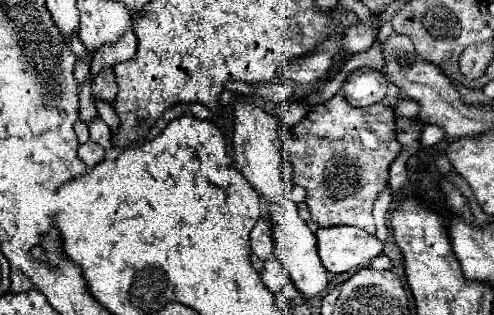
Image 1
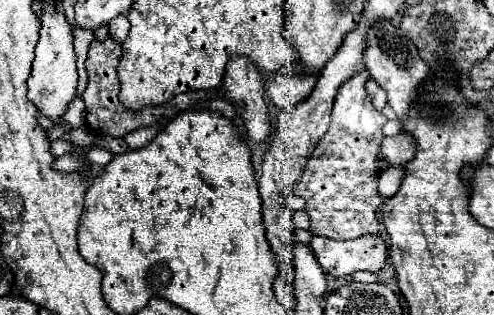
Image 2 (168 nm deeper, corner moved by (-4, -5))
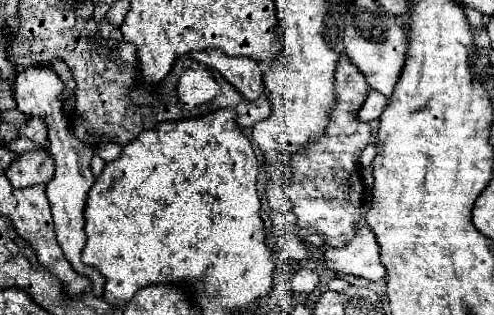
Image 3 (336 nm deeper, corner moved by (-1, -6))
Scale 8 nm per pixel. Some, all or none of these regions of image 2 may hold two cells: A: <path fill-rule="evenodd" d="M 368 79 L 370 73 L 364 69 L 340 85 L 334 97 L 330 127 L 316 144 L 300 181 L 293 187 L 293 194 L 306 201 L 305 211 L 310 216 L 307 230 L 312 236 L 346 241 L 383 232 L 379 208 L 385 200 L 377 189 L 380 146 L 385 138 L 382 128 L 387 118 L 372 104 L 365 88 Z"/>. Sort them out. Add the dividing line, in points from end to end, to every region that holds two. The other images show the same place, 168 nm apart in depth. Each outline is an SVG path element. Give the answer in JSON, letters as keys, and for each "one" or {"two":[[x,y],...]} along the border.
{"A":"one"}

